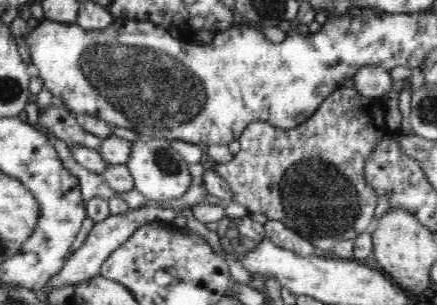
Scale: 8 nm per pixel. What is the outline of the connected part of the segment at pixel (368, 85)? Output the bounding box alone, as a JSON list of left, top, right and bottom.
[353,65,393,99]

